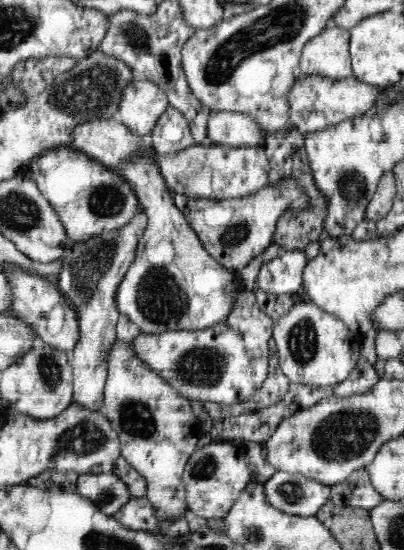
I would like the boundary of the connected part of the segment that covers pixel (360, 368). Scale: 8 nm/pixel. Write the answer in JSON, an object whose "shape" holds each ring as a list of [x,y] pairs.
{"shape":[[[363,356],[357,361],[347,380],[336,387],[340,398],[368,394],[381,377],[376,373],[375,365],[371,365]]]}

